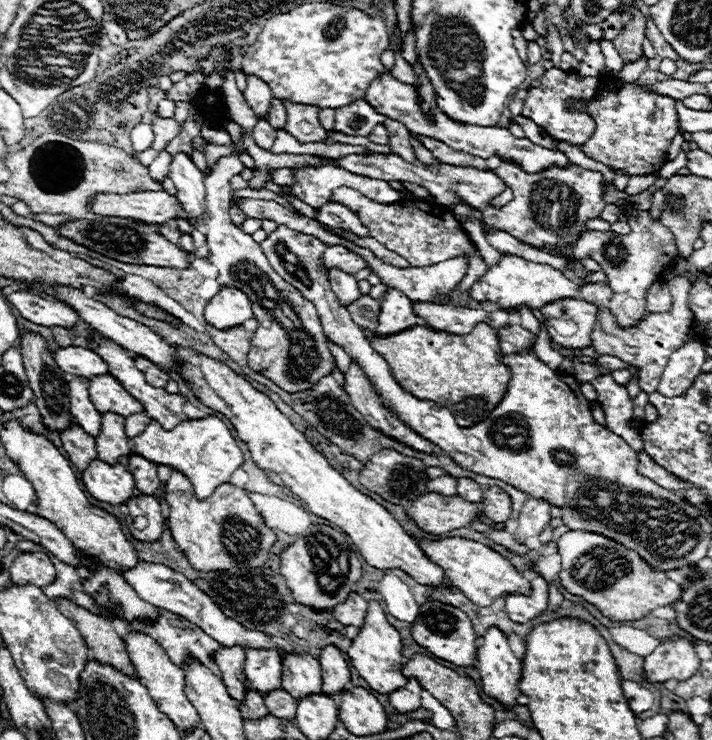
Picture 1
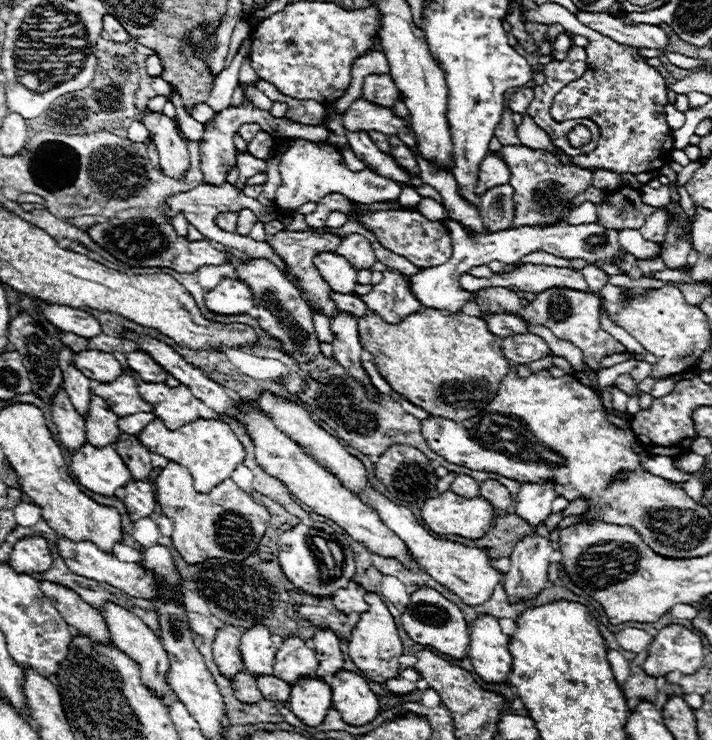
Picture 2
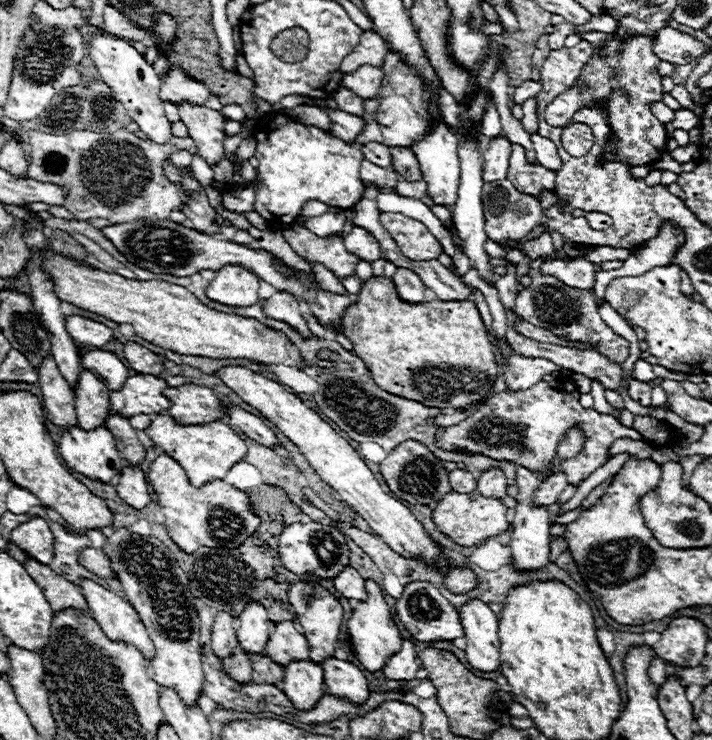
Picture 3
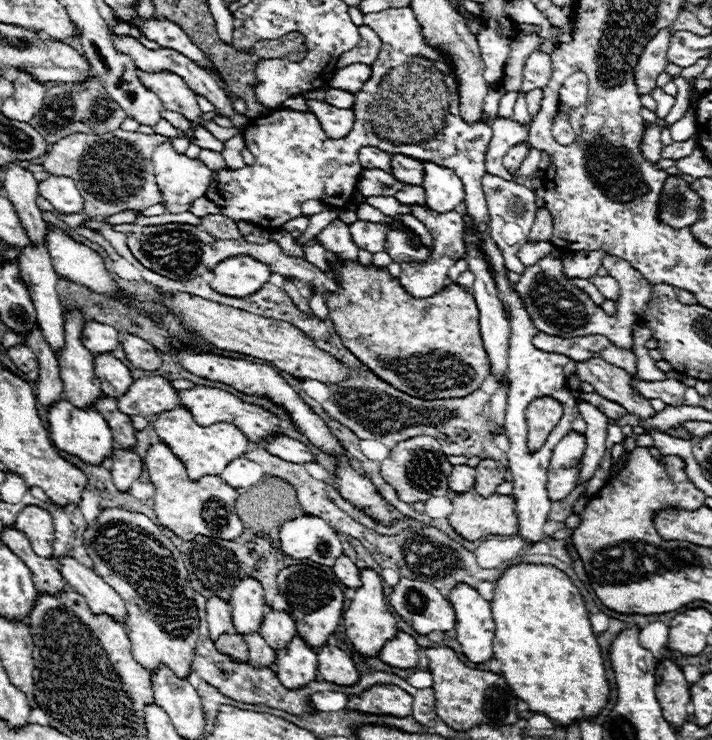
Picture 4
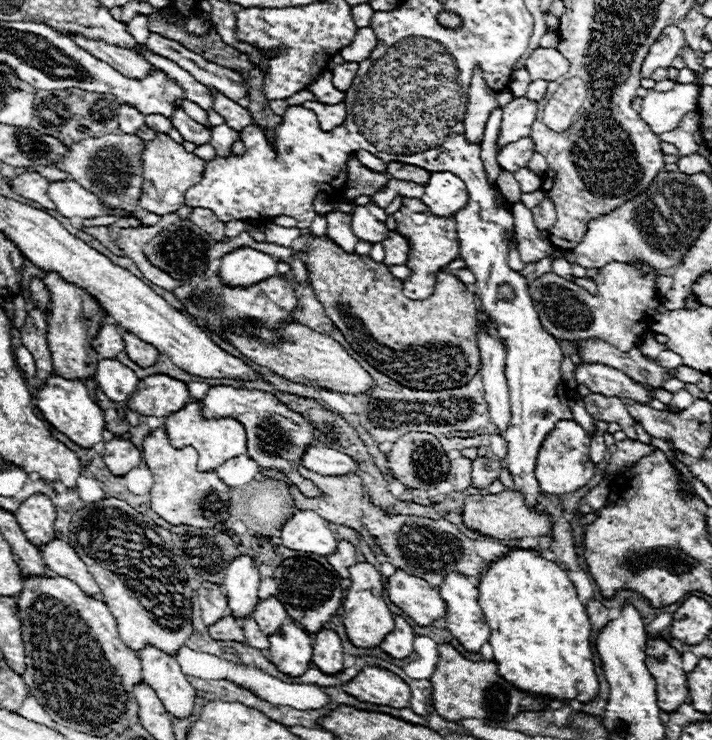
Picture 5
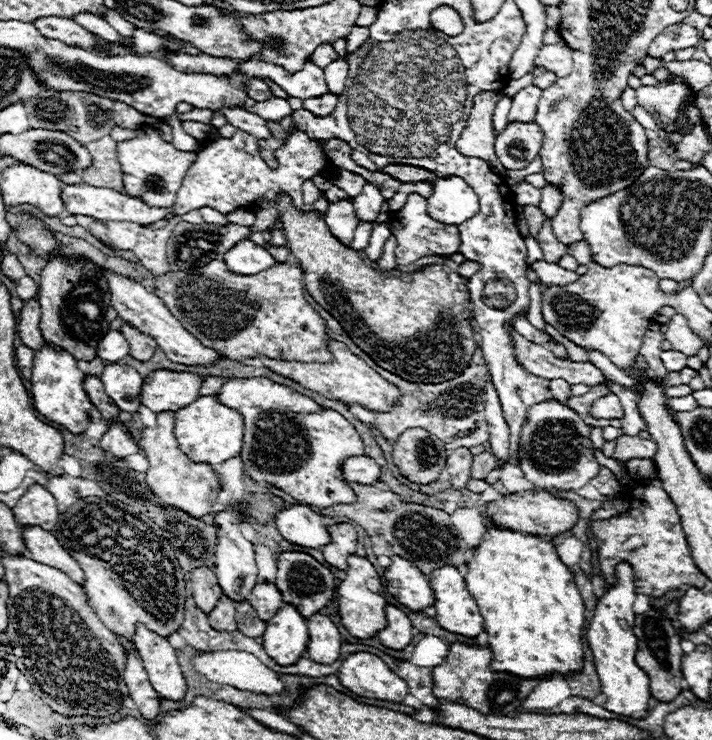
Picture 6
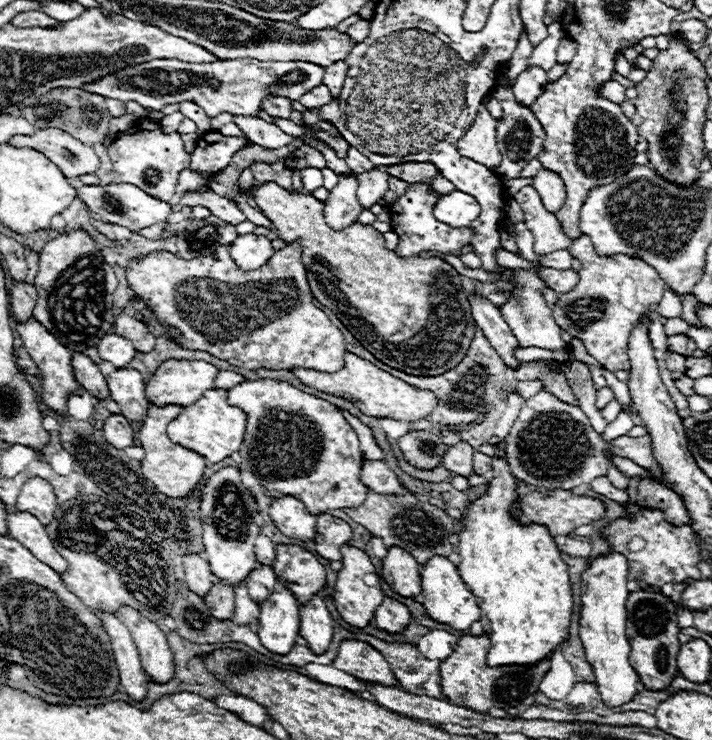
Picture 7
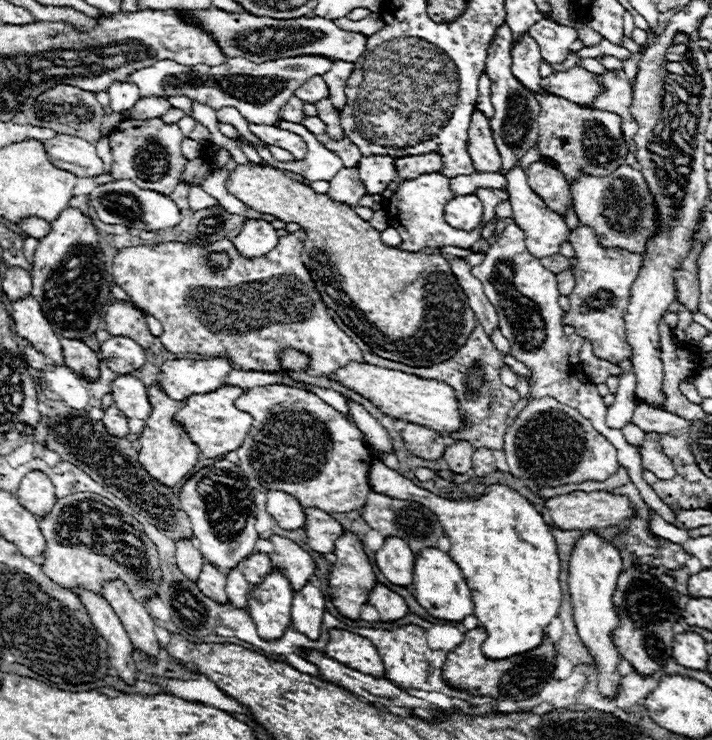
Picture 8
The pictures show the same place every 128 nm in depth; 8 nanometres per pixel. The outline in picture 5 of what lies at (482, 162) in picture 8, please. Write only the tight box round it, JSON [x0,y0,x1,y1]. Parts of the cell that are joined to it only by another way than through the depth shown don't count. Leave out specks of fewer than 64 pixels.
[464,72,498,144]

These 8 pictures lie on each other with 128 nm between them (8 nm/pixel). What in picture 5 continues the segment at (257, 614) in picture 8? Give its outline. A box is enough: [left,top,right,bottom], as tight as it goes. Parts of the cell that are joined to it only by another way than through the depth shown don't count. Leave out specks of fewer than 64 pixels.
[268,622,312,676]

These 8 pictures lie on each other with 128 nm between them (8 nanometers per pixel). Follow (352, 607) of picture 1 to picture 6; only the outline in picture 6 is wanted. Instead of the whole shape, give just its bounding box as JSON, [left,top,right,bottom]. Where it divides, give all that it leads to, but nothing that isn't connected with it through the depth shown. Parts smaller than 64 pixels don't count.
[322,524,356,570]

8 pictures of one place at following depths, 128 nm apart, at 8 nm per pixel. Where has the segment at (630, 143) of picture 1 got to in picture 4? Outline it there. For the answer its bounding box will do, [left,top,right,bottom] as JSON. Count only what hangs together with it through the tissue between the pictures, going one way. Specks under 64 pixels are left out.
[514,28,670,124]

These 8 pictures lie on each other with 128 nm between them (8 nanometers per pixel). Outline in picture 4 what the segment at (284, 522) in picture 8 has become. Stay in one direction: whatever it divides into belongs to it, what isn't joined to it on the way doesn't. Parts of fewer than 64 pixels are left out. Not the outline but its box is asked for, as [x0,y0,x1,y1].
[280,514,342,566]

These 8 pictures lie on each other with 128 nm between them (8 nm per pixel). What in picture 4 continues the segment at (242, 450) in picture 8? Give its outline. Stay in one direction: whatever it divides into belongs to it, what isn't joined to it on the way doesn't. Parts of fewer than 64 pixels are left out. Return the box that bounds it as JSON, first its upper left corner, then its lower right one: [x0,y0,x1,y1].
[178,386,280,444]

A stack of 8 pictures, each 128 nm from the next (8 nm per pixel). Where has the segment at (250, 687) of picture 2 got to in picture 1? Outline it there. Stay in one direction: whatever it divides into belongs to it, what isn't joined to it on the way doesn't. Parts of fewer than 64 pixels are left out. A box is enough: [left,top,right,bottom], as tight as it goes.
[238,688,268,718]

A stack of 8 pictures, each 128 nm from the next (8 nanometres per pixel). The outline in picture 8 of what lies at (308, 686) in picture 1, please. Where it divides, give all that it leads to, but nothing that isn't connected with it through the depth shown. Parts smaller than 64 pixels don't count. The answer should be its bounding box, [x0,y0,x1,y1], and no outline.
[238,552,272,584]

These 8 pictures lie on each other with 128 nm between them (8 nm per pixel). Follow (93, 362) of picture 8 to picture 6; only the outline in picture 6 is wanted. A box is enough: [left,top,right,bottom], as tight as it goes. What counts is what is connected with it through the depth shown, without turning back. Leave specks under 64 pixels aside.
[84,376,118,420]

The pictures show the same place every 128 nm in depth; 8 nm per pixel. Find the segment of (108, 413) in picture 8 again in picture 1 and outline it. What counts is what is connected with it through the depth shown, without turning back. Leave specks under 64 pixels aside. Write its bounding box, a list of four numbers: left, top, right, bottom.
[126,494,164,542]

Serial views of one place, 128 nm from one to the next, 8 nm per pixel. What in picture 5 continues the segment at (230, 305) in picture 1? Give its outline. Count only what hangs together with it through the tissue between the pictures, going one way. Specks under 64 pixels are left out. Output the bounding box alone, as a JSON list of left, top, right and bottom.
[220,248,276,286]

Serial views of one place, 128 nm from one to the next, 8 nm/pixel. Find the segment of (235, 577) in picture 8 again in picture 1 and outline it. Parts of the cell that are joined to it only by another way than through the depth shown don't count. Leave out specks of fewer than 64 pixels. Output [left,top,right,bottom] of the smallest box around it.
[264,688,296,720]

